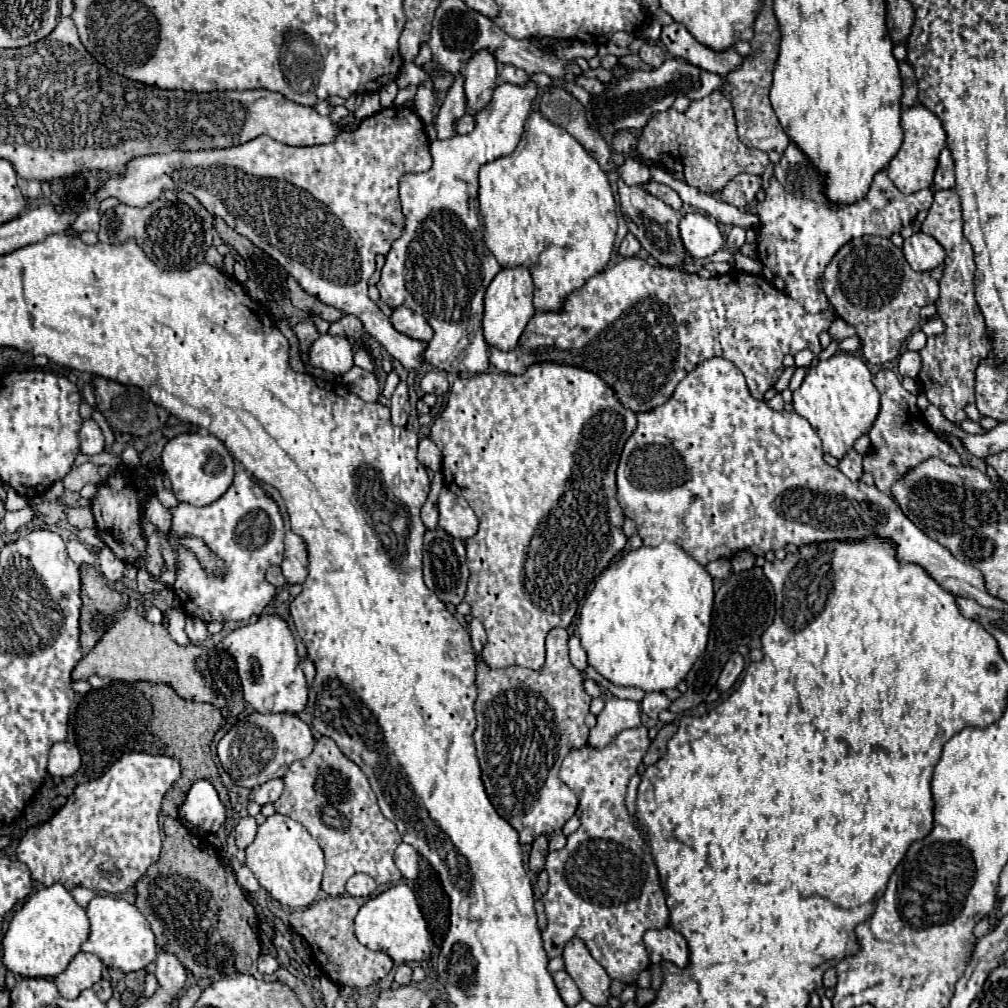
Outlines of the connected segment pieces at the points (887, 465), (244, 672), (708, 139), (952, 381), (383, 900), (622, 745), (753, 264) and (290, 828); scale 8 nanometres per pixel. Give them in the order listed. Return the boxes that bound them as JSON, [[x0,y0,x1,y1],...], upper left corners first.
[[865,369,961,495],[221,615,307,713],[637,91,769,193],[917,191,995,427],[355,885,431,965],[543,727,669,983],[733,251,763,275],[245,813,325,909]]

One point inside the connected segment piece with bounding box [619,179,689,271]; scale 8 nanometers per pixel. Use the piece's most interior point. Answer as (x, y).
(655, 224)

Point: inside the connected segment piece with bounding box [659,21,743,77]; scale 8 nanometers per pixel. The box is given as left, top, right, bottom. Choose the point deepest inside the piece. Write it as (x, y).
(680, 43)

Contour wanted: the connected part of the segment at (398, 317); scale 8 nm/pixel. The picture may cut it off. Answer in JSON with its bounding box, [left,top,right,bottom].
[391,307,433,341]

